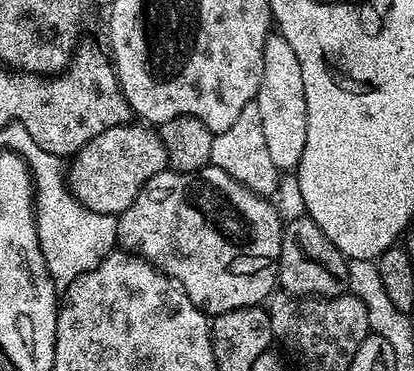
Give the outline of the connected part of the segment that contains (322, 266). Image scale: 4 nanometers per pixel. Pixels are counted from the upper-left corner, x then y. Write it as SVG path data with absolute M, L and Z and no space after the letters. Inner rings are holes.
M308 214L284 221L277 259L277 283L290 296L339 296L346 291L347 257L319 230Z

